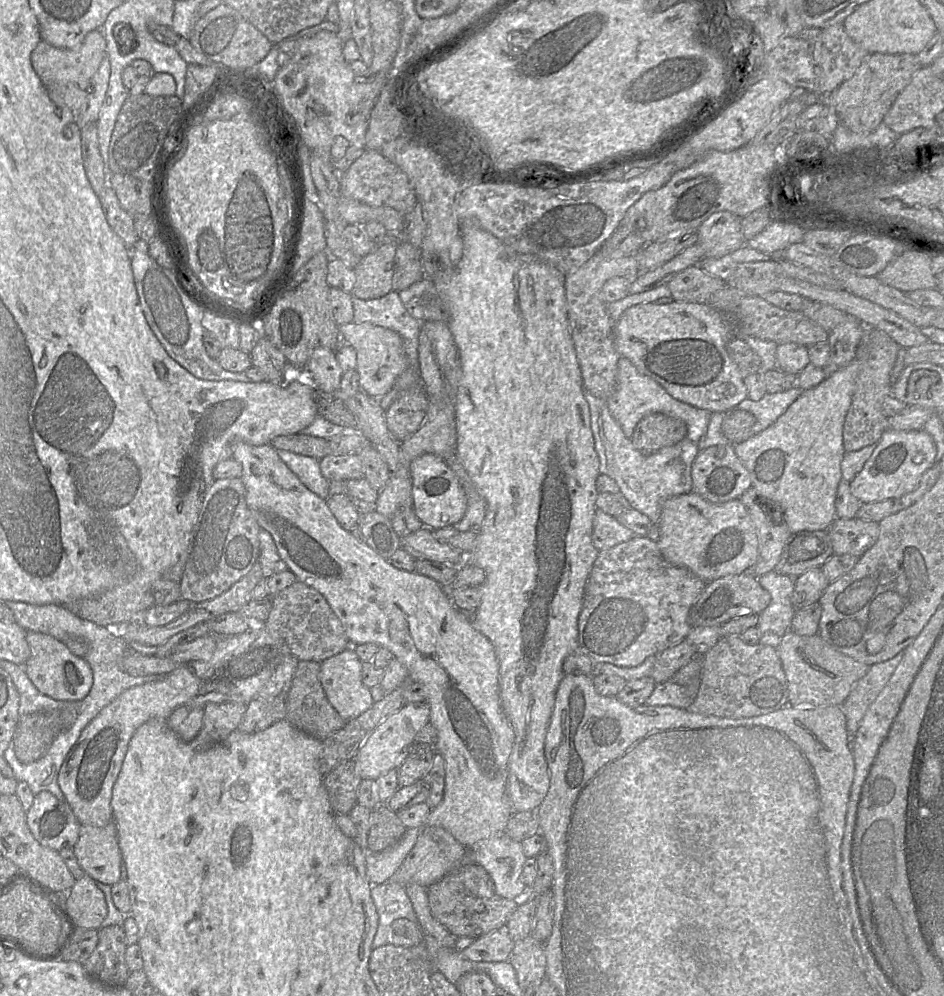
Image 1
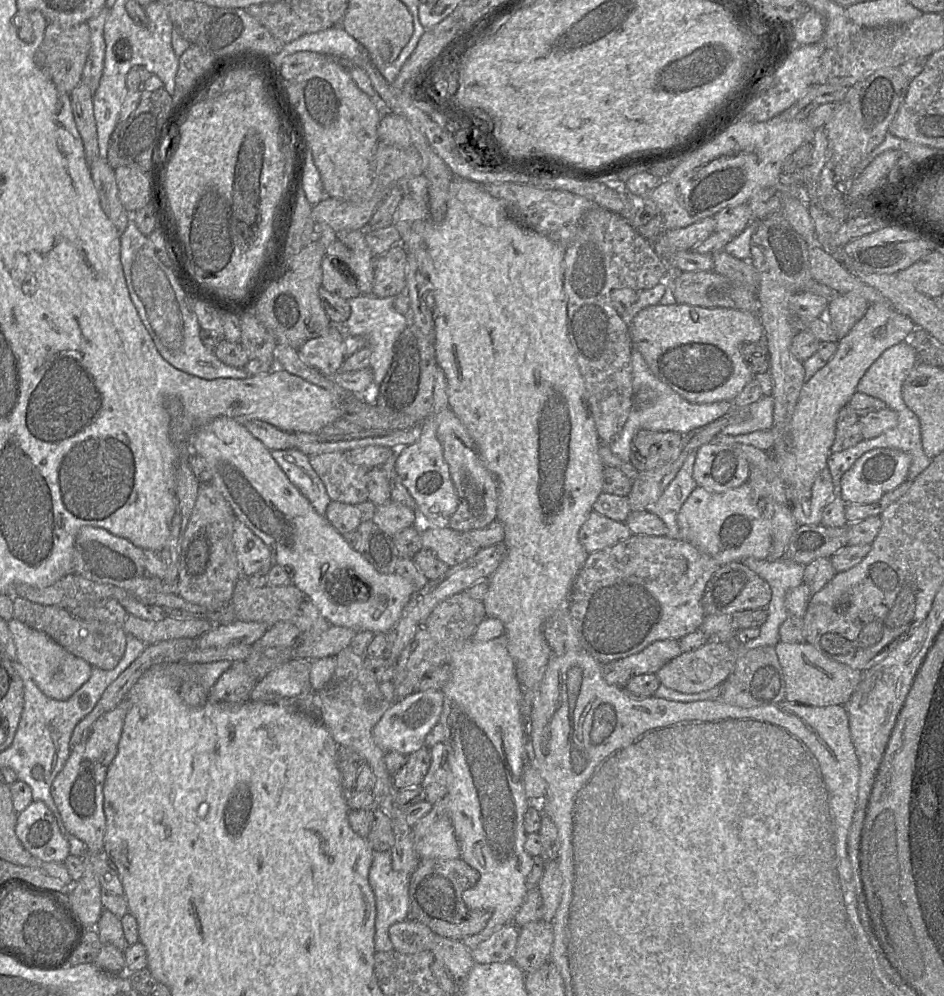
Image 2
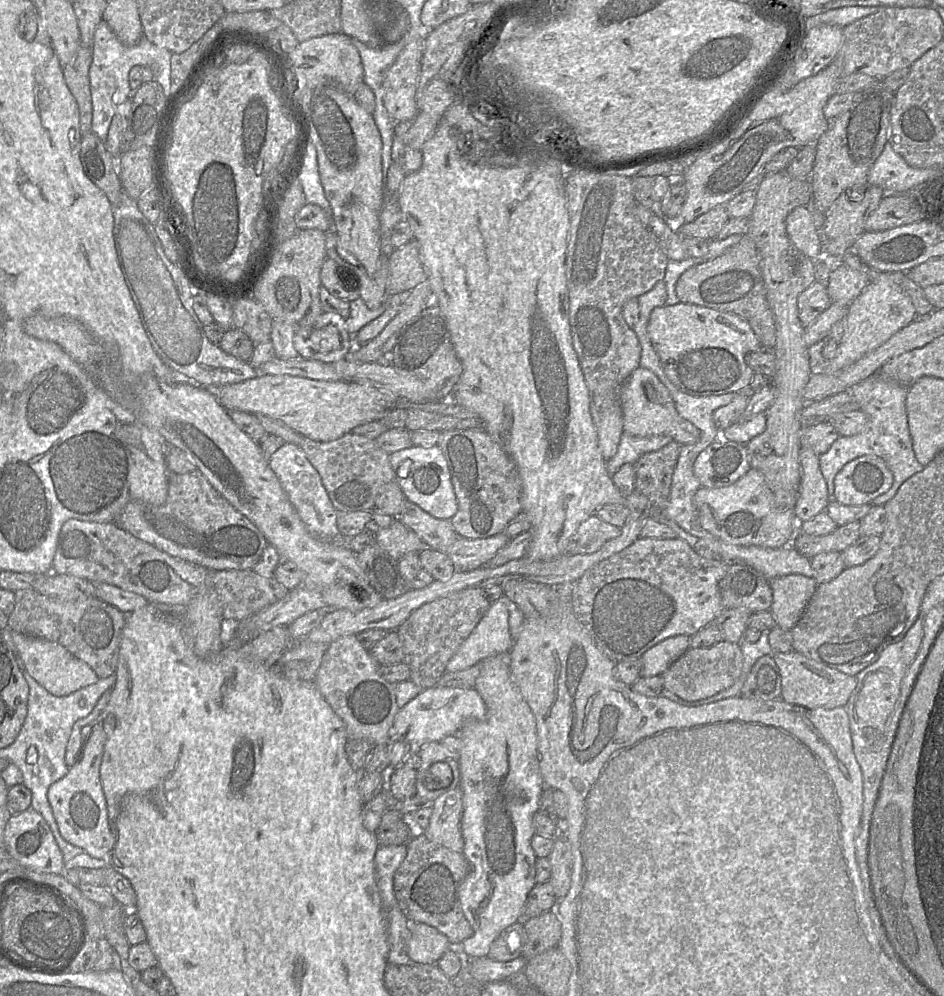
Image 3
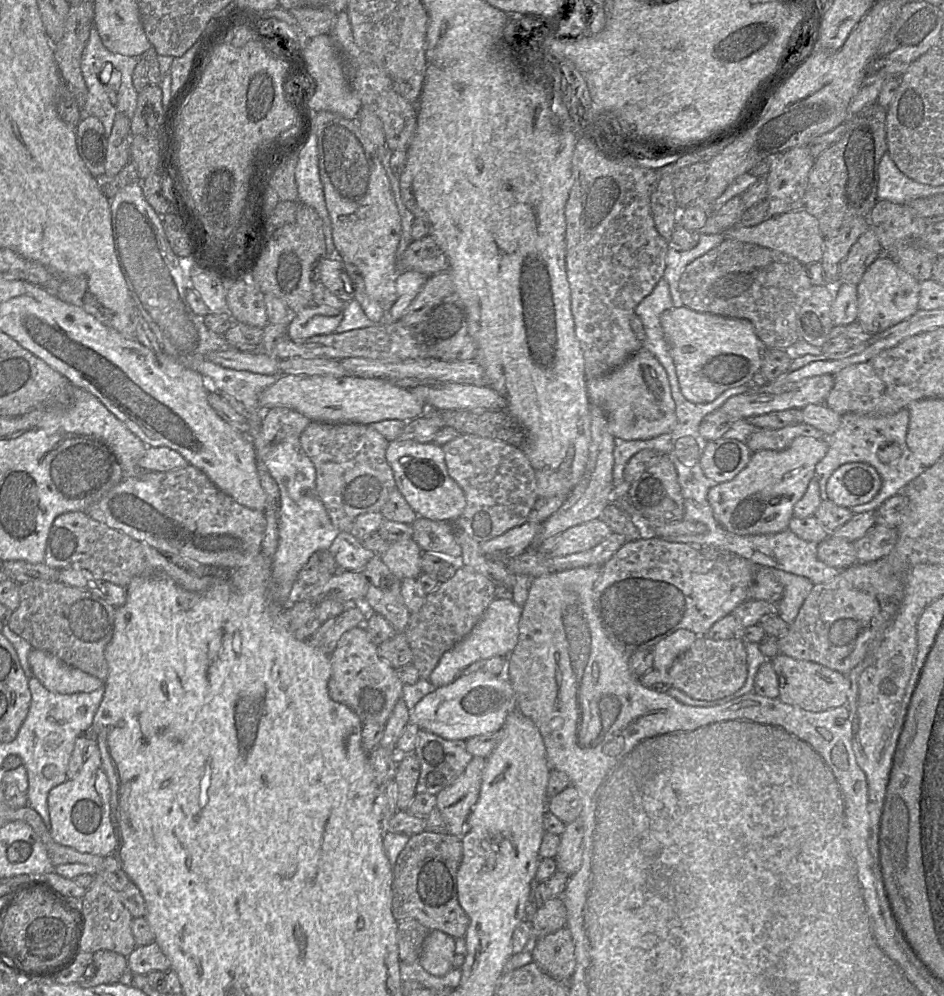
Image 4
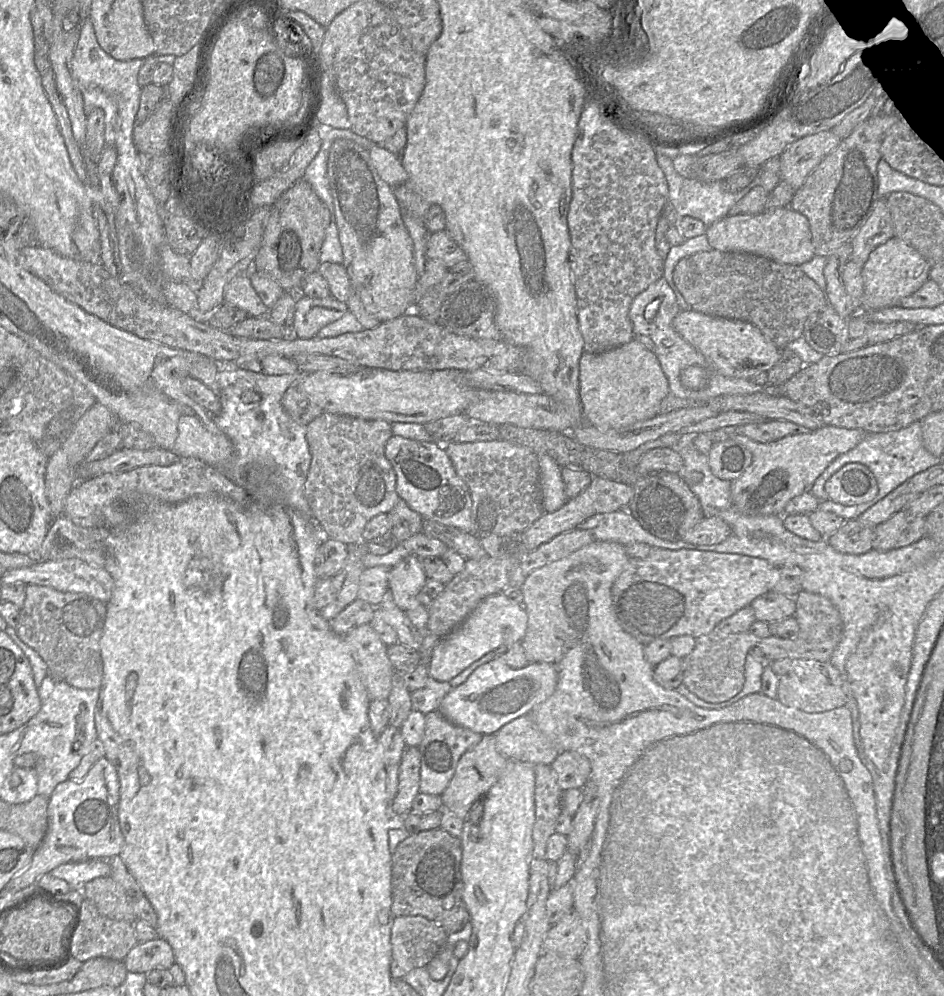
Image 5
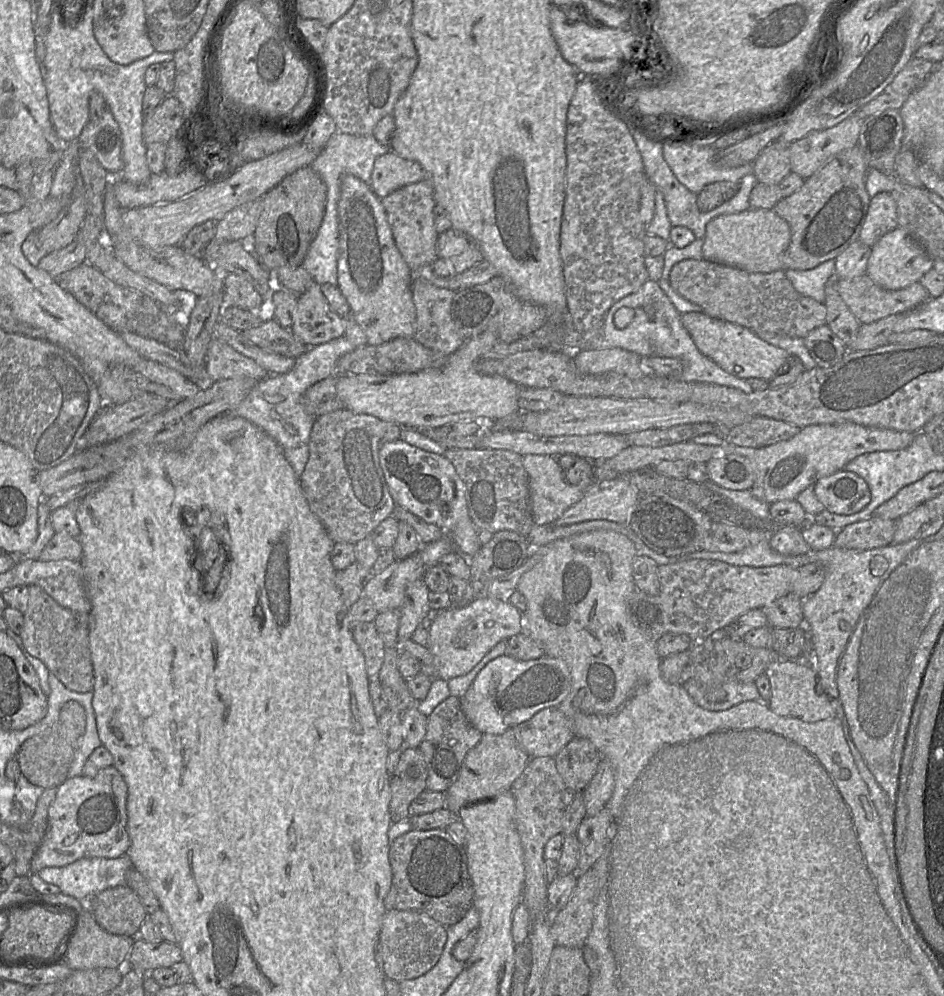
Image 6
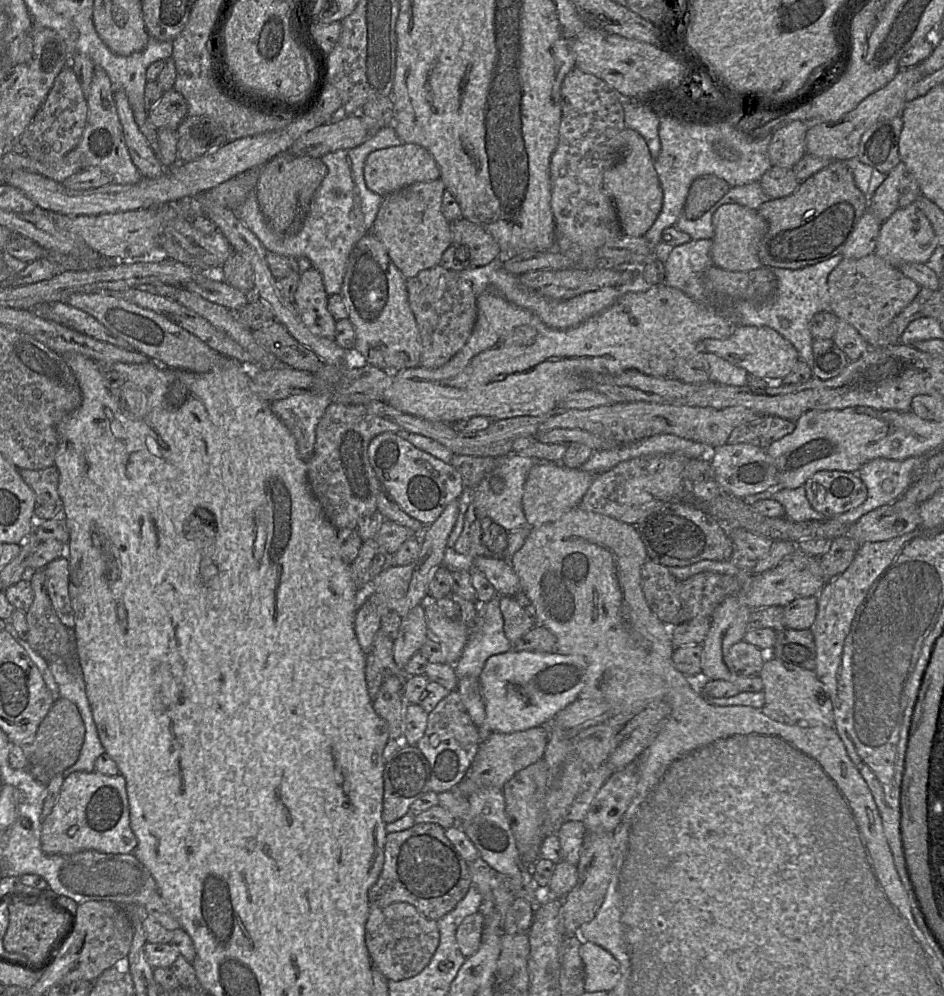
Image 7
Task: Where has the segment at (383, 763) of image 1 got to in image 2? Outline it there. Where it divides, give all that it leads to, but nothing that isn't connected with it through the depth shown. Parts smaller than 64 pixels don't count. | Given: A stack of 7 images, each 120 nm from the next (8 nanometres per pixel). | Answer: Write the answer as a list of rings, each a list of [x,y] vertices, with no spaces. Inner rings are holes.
[[[441,689],[415,691],[403,699],[396,700],[373,728],[373,738],[385,753],[399,752],[409,756],[425,745],[425,737],[440,722],[444,704]]]

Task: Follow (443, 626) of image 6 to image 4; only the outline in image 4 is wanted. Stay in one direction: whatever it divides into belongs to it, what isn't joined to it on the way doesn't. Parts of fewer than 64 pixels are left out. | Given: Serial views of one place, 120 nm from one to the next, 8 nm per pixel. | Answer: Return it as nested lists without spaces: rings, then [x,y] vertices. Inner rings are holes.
[[[493,599],[471,632],[442,655],[429,680],[437,687],[444,686],[453,682],[464,668],[476,661],[495,656],[507,658],[518,643],[521,615],[522,607],[512,600]]]

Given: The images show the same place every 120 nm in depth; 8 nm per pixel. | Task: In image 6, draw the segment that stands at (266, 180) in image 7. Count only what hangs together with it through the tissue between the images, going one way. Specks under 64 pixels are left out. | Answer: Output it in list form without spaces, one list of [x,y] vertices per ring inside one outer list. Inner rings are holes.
[[[307,166],[287,175],[262,197],[262,211],[248,243],[263,267],[277,270],[284,266],[297,268],[302,265],[321,226],[326,195],[326,185],[322,177]]]

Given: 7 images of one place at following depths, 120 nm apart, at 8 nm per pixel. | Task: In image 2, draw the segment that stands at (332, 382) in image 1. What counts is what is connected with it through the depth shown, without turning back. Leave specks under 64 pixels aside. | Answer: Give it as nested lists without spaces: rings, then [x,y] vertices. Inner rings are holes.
[[[331,323],[326,333],[305,342],[299,349],[300,358],[321,374],[332,376],[344,362],[345,334],[338,325]]]

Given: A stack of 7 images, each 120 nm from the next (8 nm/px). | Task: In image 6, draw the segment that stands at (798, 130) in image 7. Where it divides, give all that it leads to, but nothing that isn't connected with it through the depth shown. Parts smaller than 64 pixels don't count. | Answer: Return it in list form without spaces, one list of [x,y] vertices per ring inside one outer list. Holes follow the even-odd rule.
[[[776,140],[766,146],[753,162],[758,182],[779,184],[791,173],[789,144]]]

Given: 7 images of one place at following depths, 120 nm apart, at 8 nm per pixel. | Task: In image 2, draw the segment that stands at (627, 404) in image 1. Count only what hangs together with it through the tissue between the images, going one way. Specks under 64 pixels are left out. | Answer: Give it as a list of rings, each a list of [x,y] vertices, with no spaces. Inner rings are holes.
[[[632,348],[632,388],[633,395],[642,388],[649,388],[654,392],[654,400],[647,406],[638,406],[633,400],[628,418],[621,431],[610,444],[611,452],[621,460],[630,461],[630,450],[633,437],[640,430],[657,432],[673,431],[685,435],[693,429],[708,425],[724,416],[732,408],[732,402],[722,400],[713,403],[692,403],[682,398],[666,383],[656,377],[647,366],[642,355]]]

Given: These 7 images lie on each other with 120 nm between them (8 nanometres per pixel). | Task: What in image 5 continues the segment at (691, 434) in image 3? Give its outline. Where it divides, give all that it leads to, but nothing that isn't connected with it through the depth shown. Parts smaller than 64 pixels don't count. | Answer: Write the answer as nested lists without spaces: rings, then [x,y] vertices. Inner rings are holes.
[[[634,338],[626,344],[600,353],[583,352],[579,360],[579,391],[583,420],[599,430],[615,431],[658,415],[661,402],[669,395],[669,385],[655,353]]]

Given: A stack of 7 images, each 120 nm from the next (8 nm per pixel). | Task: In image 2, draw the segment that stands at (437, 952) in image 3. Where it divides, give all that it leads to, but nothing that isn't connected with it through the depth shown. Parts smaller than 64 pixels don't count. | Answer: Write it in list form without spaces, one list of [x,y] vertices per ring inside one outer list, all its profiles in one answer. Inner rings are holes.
[[[408,918],[389,928],[393,949],[402,954],[415,954],[428,950],[434,934],[426,925]]]

